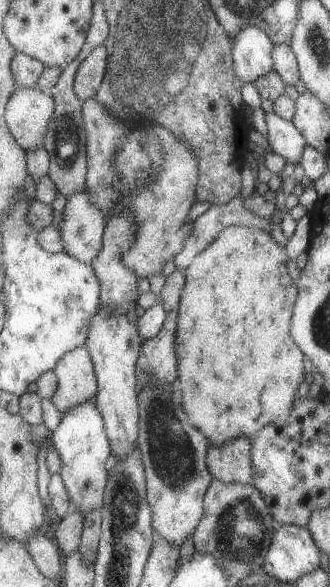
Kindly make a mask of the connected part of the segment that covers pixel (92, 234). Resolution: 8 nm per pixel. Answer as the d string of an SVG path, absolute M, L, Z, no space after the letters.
M88 190L69 197L59 229L65 243L64 251L92 266L104 247L106 224L104 212L94 205Z

